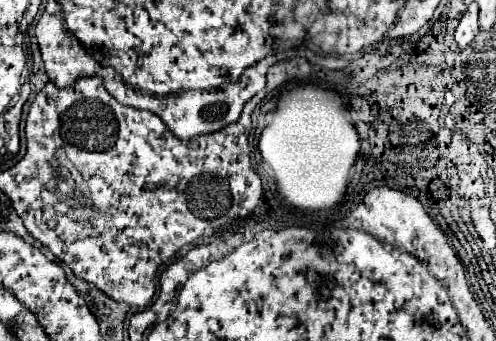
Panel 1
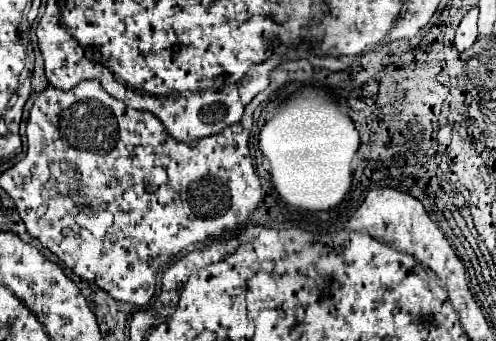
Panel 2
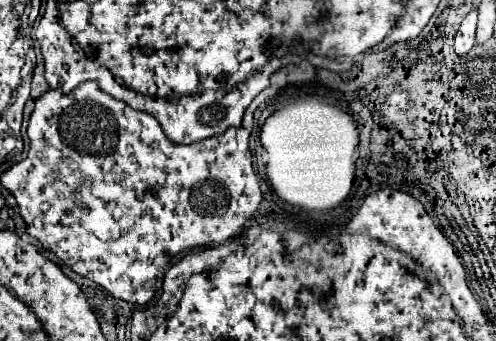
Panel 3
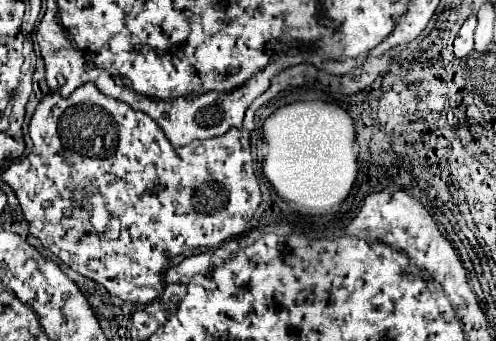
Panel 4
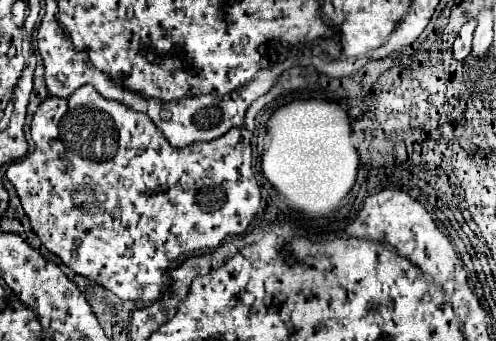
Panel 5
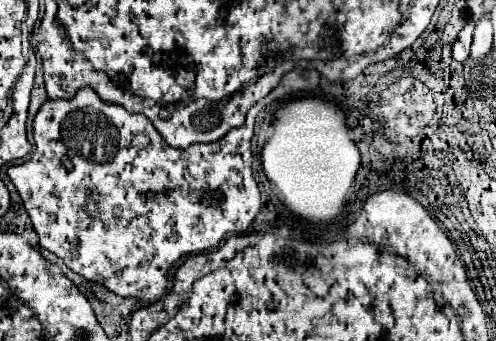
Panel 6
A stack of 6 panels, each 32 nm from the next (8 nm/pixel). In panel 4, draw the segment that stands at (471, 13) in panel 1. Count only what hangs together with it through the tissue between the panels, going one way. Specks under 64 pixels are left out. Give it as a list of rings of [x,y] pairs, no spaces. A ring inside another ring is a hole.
[[[470,16],[464,24],[462,24],[462,28],[460,28],[460,32],[458,32],[458,36],[456,36],[456,40],[454,40],[454,54],[456,54],[456,58],[464,58],[464,56],[468,56],[468,52],[472,50],[472,36],[474,36],[474,28],[476,28],[476,16]]]

